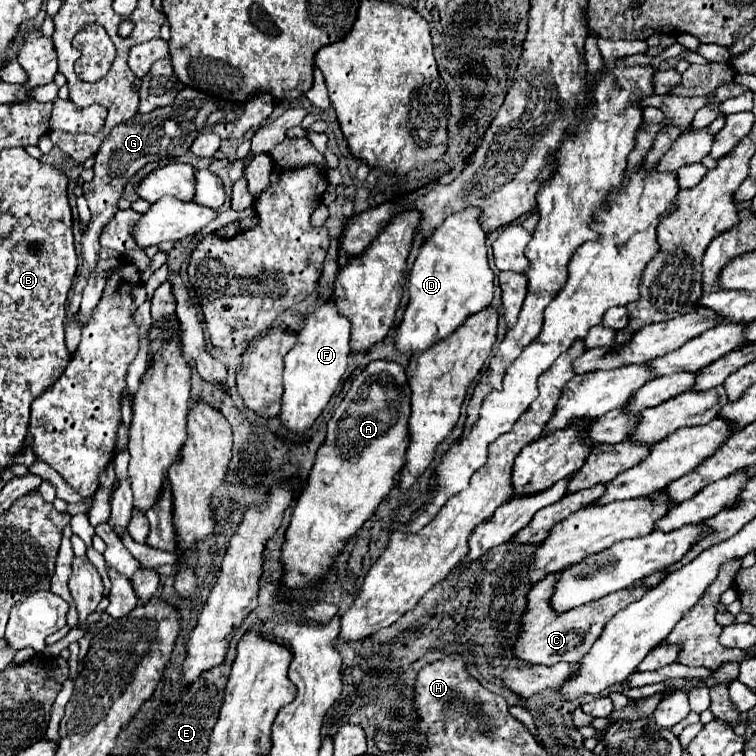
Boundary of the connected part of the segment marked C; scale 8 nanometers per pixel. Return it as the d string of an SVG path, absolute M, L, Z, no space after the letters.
M547 576L547 580L541 580L539 584L535 584L529 594L527 594L527 608L521 616L521 628L519 628L519 638L517 642L511 646L513 656L517 656L519 660L525 660L529 664L539 664L539 666L551 666L555 662L577 662L583 658L583 654L591 648L593 640L599 638L603 626L607 624L607 620L611 620L611 616L615 616L615 612L623 610L627 604L639 600L647 590L645 588L625 588L619 590L611 596L605 596L603 600L593 600L591 604L573 608L561 616L555 616L555 612L551 612L549 606L549 596L553 592L553 584L555 584L557 576Z

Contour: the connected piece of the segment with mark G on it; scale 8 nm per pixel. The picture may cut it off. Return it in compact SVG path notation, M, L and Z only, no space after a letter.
M183 88L179 96L175 96L175 104L169 104L167 108L155 108L155 112L149 114L137 114L133 120L123 122L111 130L111 134L103 140L95 154L95 178L91 182L85 182L83 196L87 200L87 206L91 210L91 220L87 230L81 236L81 254L83 254L83 264L79 266L79 276L77 284L73 286L73 294L67 306L69 316L79 312L81 304L81 292L87 284L89 274L93 272L97 260L99 260L99 234L103 226L115 216L117 212L117 202L121 200L121 184L131 178L141 166L153 160L161 160L159 152L173 152L173 156L183 156L189 148L191 142L203 134L203 132L215 132L221 138L243 138L243 134L253 128L257 130L267 122L275 108L275 100L267 96L267 92L259 92L259 96L251 96L251 100L243 104L235 104L229 100L215 100L207 96L205 92L193 90L193 88Z

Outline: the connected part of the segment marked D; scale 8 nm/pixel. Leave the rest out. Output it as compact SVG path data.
M463 208L461 212L451 214L445 218L445 222L423 242L417 260L413 262L411 276L409 276L409 306L403 314L403 320L397 328L397 350L405 354L415 354L427 350L433 342L443 340L451 336L467 316L483 310L493 300L493 288L491 288L491 276L493 270L489 268L487 260L487 234L481 228L479 222L479 208Z

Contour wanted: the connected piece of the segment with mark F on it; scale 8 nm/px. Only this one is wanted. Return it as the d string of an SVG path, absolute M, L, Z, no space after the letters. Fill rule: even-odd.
M331 300L317 306L305 320L301 332L297 332L295 346L285 356L285 372L283 372L283 408L281 408L281 422L285 428L293 432L305 432L313 426L315 418L323 412L329 398L333 396L341 376L347 370L347 356L349 348L349 334L351 324L345 316L337 312Z

